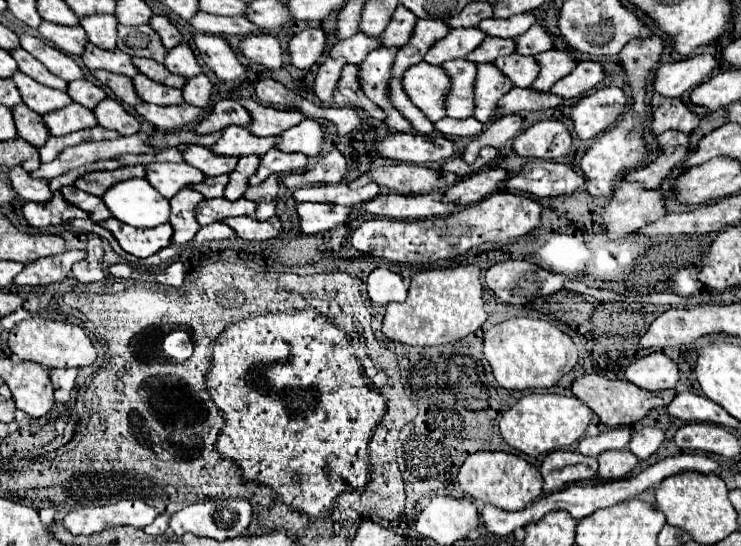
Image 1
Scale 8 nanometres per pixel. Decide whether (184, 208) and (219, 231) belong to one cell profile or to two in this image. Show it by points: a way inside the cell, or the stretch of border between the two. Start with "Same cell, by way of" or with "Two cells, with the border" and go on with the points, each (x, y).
Two cells, with the border (191, 245), (192, 240), (195, 238), (195, 235), (199, 232), (199, 229), (202, 226)

